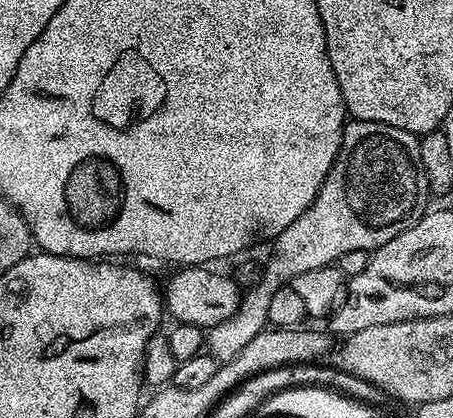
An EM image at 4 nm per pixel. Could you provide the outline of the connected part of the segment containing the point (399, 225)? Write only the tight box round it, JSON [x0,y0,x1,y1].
[207,121,430,363]

